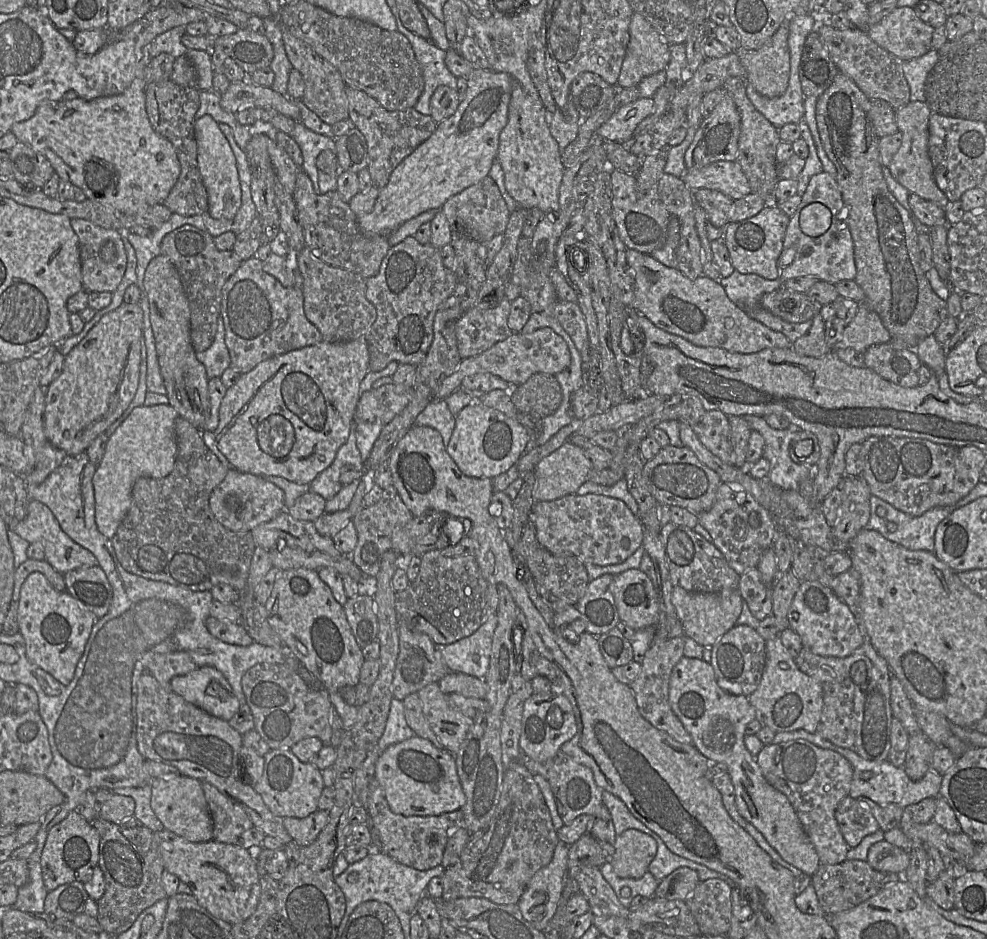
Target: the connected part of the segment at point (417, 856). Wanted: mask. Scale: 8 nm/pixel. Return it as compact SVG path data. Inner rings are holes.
M375 777L369 784L372 838L375 846L398 863L420 871L442 864L449 834L456 828L465 829L465 810L439 816L410 816L395 813L386 798L382 783Z

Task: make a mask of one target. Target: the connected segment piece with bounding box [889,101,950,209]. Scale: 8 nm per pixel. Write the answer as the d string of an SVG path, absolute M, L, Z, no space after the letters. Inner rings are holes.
M910 101L908 105L896 110L895 118L898 131L902 134L902 143L893 157L889 171L893 178L908 192L945 209L950 202L935 182L933 166L928 153L930 115L931 110L926 102Z

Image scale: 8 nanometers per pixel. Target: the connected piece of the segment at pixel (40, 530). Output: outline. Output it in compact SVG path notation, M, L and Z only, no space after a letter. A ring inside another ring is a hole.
M29 500L25 517L15 526L7 527L28 543L40 543L44 549L45 560L61 574L80 567L98 565L98 561L93 553L73 540L60 527L52 511L37 500Z

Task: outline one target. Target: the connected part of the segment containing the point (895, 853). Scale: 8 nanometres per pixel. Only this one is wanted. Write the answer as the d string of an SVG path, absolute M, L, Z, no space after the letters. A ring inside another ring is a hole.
M882 840L871 847L867 861L884 873L904 875L910 863L910 852Z

